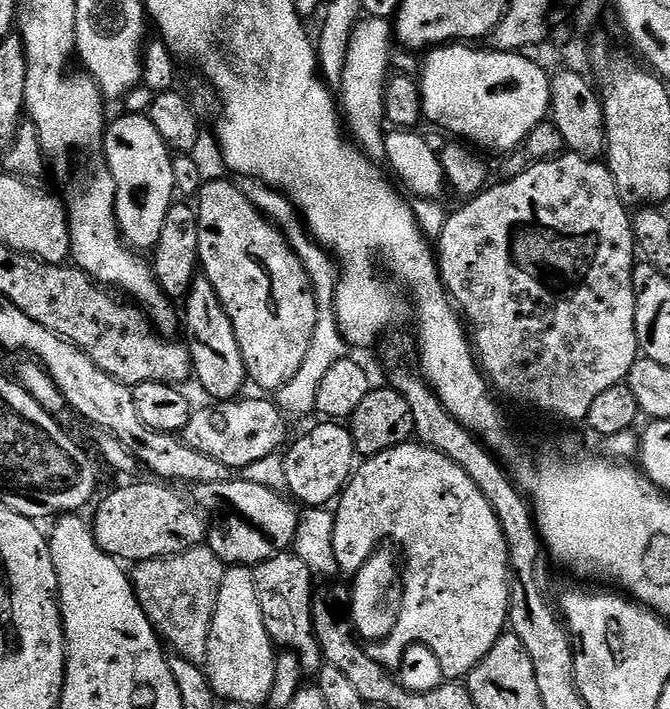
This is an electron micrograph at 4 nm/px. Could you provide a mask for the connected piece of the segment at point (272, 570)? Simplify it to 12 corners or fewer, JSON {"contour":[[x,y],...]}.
{"contour":[[289,550],[255,565],[273,645],[305,677],[325,663],[312,625],[314,577]]}

